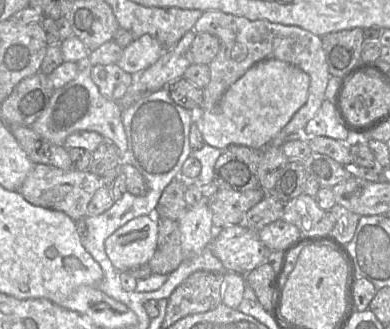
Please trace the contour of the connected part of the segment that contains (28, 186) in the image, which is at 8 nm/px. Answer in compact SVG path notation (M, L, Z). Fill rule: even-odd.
M33 164L19 192L33 205L61 211L78 221L85 218L90 200L101 187L100 177L90 171L62 170L51 165Z

